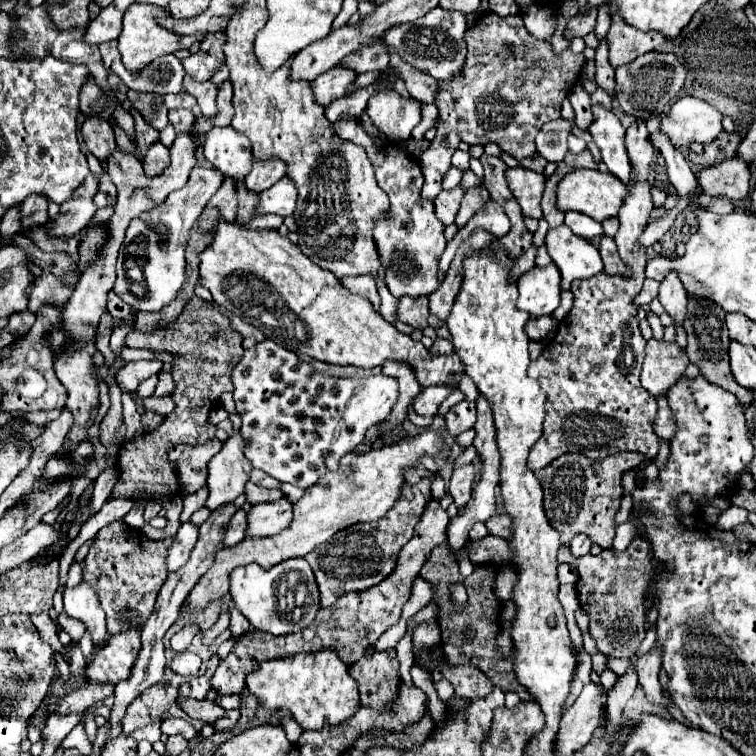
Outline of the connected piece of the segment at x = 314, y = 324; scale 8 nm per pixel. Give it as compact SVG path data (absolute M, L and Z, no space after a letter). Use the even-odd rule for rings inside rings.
M220 221L214 233L214 241L206 251L200 253L200 283L212 293L216 305L224 311L246 319L264 333L264 337L274 339L278 345L298 351L298 355L308 355L316 361L332 365L354 365L354 367L380 367L386 359L404 361L414 369L420 387L430 385L448 385L458 387L464 367L458 355L432 355L424 349L422 343L412 341L408 335L402 335L394 325L386 323L362 295L354 295L342 287L342 281L330 271L312 263L302 255L300 247L294 245L288 237L282 237L276 229L244 229L236 223Z

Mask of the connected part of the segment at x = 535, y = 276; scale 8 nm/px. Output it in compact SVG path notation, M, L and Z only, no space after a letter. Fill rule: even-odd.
M554 263L532 267L518 277L516 287L520 293L518 307L534 317L550 315L560 303L560 271Z

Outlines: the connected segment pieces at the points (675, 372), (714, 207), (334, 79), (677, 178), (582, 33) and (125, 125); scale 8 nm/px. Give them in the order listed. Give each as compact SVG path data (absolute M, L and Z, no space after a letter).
M650 339L642 367L642 387L654 395L654 399L666 395L668 389L682 377L688 363L686 353L676 343L666 345L664 341Z
M712 197L708 203L706 203L706 209L710 209L710 211L716 211L716 213L732 213L734 211L734 207L732 207L732 203L728 201L728 199L722 199L722 197Z
M332 67L330 71L322 73L320 77L316 77L310 87L314 87L314 97L318 99L318 103L328 105L330 101L344 97L348 83L352 83L356 79L356 73L344 67Z
M652 131L650 139L654 147L662 153L668 169L668 177L672 185L678 189L678 195L688 195L696 189L696 177L690 167L690 163L684 159L684 155L670 143L668 135L662 135L662 131Z
M592 9L592 11L588 11L588 15L576 15L576 17L572 17L572 19L566 23L566 29L564 29L562 35L564 35L566 39L586 37L588 33L594 31L596 13L598 13L598 9Z
M118 105L116 111L114 111L114 119L118 121L118 127L122 127L128 135L134 133L134 121L132 121L132 115L130 115L128 111L124 111L120 105Z

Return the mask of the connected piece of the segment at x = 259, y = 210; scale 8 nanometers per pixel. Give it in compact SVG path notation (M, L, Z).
M280 179L274 187L260 193L260 201L256 205L256 215L280 215L288 217L296 207L296 187L290 179Z

